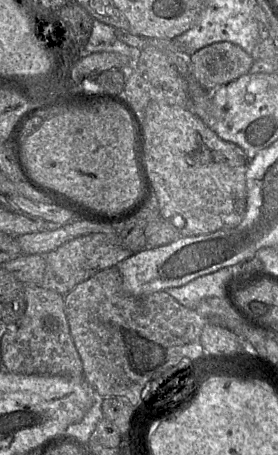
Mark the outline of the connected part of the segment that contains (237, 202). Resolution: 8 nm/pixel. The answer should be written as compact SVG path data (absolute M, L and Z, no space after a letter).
M165 102L147 105L144 119L139 116L139 132L142 157L160 217L175 227L182 238L231 229L241 223L247 204L246 171L249 165L249 158L242 148L221 139L190 109Z

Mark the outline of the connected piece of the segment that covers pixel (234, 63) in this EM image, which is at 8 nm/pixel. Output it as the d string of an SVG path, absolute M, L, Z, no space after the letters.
M215 42L189 56L190 73L206 89L217 89L247 74L253 59L240 46Z

